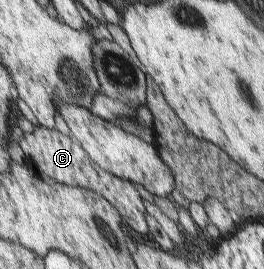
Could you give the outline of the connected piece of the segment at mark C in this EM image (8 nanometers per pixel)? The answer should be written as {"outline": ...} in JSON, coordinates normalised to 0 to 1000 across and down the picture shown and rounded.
{"outline":[[[133,465],[121,494],[95,494],[91,509],[68,524],[87,569],[106,591],[129,599],[129,613],[170,643],[182,658],[242,688],[307,695],[375,717],[402,747],[424,755],[432,777],[470,807],[470,822],[492,836],[519,877],[561,866],[561,829],[553,829],[553,777],[530,740],[523,703],[455,658],[439,658],[379,617],[299,528],[223,491],[174,472]]]}

